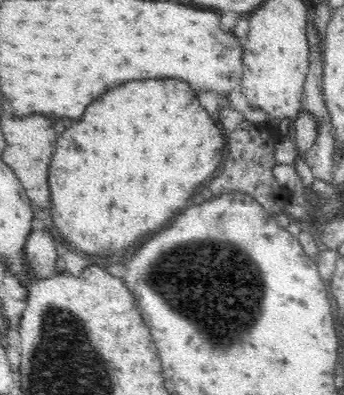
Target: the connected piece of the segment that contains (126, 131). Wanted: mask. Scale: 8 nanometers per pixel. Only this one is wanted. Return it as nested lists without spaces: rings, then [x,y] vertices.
[[[150,79],[110,89],[86,109],[82,121],[56,141],[48,167],[54,225],[72,248],[96,257],[122,255],[138,247],[148,235],[164,229],[188,205],[196,187],[216,174],[225,150],[222,129],[200,107],[200,101],[184,81]]]

